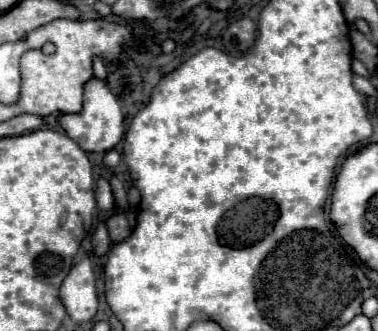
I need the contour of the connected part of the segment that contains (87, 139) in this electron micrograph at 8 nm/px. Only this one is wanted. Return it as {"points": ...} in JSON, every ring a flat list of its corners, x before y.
{"points":[[91,77,85,83,83,89,83,109,79,113,63,113,57,123,65,129,65,133,83,149,91,153,103,153,113,149,119,143,119,137,123,135,123,109,117,101,117,97,111,93,107,81,99,77]]}

